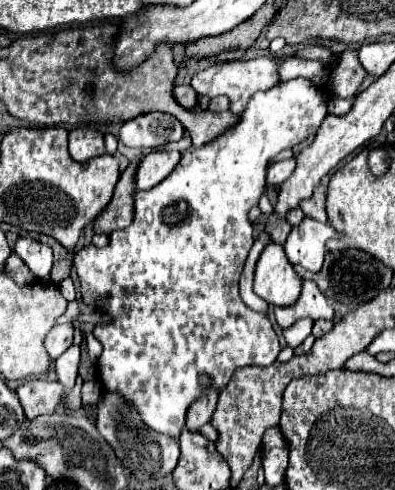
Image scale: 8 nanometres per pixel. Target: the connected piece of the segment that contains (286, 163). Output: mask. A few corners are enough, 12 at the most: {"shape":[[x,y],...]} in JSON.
{"shape":[[294,159],[272,163],[268,183],[280,185],[292,175]]}

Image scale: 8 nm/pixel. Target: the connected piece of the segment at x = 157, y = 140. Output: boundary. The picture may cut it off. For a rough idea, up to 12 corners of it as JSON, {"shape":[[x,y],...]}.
{"shape":[[162,111],[120,127],[132,149],[152,149],[184,135],[182,123]]}

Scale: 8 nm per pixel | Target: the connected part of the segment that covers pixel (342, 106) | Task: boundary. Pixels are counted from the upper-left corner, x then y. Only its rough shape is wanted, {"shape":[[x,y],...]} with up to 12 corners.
{"shape":[[330,99],[330,115],[346,115],[354,99]]}

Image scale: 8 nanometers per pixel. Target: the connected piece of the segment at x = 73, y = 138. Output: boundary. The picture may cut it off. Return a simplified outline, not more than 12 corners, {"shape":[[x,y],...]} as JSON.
{"shape":[[72,129],[70,157],[78,163],[104,151],[104,133]]}

